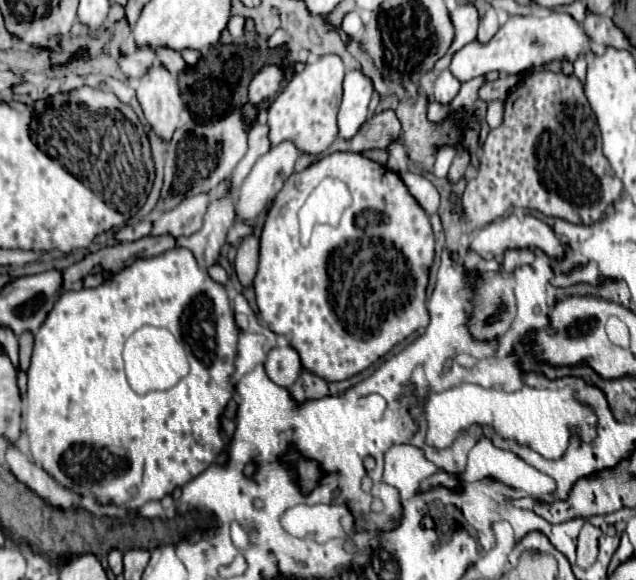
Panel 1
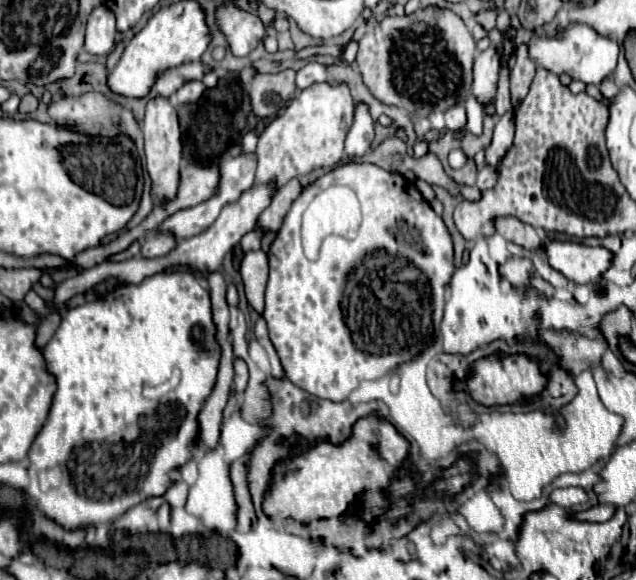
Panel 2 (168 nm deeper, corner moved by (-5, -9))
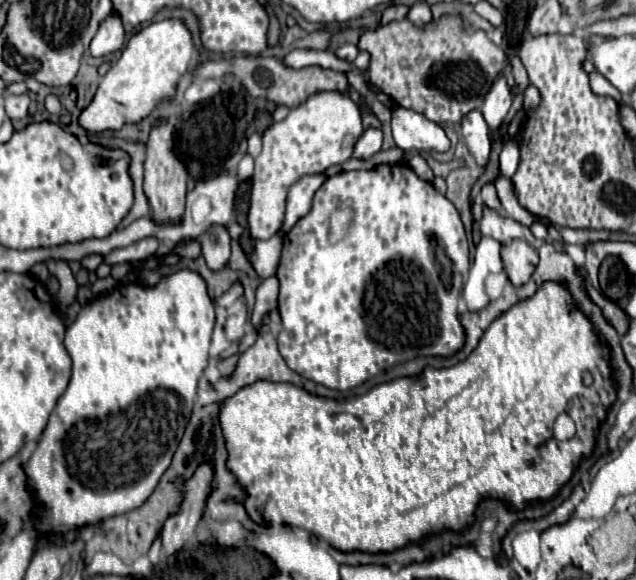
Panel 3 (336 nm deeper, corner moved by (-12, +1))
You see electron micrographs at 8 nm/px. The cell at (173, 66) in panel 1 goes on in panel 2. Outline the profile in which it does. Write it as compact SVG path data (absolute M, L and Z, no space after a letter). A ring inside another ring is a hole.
M193 80L193 82L183 84L183 86L177 90L175 100L177 100L177 104L193 104L193 102L197 102L197 98L201 98L203 92L205 92L205 84Z

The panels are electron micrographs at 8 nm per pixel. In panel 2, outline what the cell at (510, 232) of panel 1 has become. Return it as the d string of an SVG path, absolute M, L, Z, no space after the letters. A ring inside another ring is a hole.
M549 242L545 246L549 264L567 276L567 268L587 268L589 278L599 278L613 266L613 252L603 246L585 246L575 242ZM593 270L593 272L591 272ZM597 272L597 276L593 276Z

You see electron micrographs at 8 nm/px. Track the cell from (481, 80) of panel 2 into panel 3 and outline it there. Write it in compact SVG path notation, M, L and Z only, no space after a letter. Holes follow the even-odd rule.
M498 74L498 78L492 82L488 94L484 96L480 112L482 112L484 120L488 122L488 126L494 130L502 124L502 120L508 114L510 106L512 106L512 92L506 84L504 74Z

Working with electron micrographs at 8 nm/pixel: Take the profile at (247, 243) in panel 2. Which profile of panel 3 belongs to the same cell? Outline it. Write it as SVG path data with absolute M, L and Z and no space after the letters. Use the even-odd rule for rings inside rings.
M316 92L300 106L292 108L290 114L282 122L274 122L264 134L264 148L256 158L256 172L252 178L252 196L250 196L250 212L248 212L248 230L254 240L272 238L284 220L284 202L288 188L306 174L320 174L332 164L340 164L352 156L352 148L362 132L362 116L358 104L342 92Z

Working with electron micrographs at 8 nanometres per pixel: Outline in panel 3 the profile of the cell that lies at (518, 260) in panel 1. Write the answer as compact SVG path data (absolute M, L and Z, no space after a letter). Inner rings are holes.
M512 240L502 246L502 262L510 282L514 286L522 286L530 280L538 264L538 252L526 240Z

